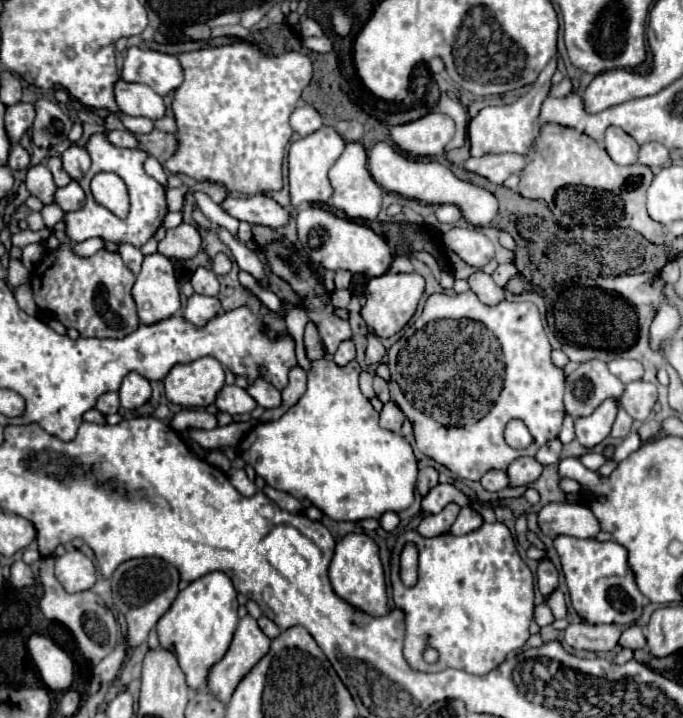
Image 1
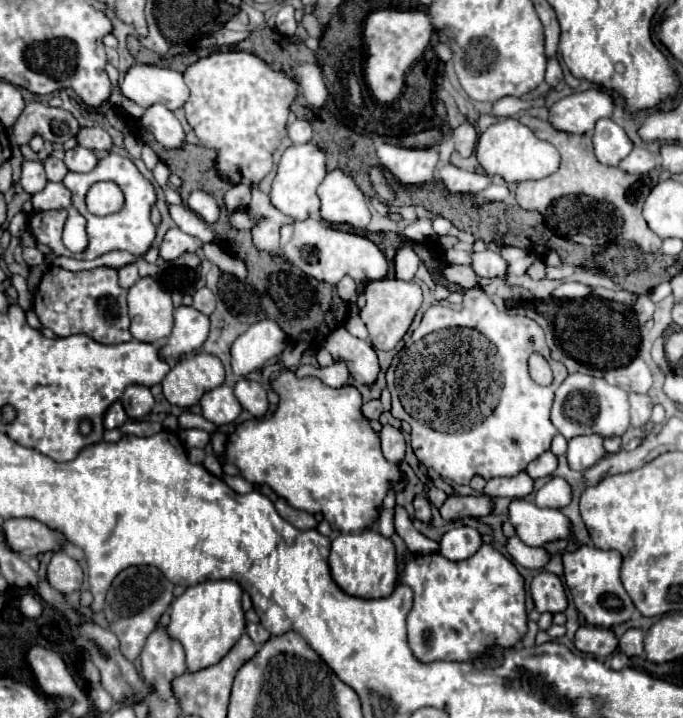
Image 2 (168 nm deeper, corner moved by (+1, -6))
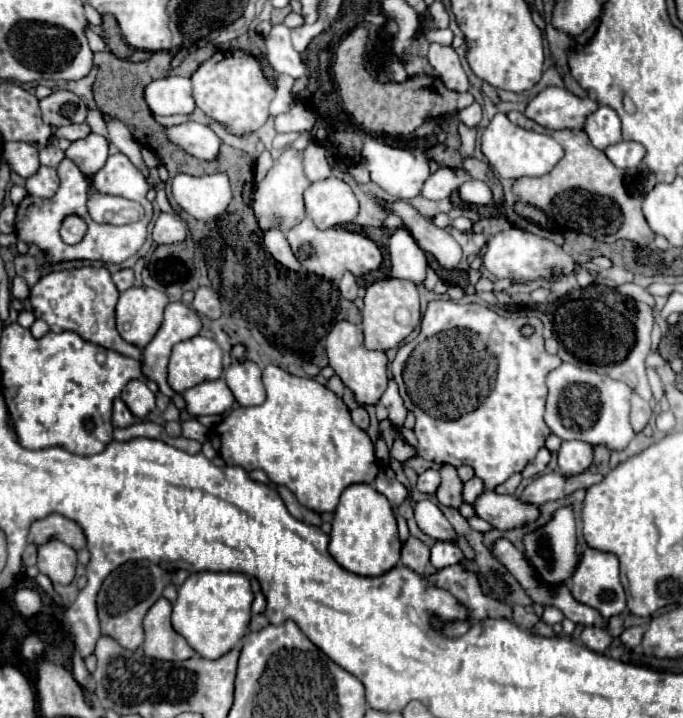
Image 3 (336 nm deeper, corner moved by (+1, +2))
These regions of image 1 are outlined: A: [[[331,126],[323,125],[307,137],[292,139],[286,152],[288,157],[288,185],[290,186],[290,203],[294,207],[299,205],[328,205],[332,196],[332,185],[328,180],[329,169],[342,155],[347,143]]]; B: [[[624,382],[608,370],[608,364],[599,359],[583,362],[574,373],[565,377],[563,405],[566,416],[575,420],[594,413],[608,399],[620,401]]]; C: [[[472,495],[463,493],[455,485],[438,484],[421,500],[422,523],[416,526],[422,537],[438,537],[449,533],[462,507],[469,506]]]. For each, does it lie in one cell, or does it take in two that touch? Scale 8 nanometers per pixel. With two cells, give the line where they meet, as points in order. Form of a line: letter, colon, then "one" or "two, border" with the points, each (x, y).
A: one
B: one
C: two, border (460, 508), (456, 503), (450, 502), (440, 512), (422, 514)

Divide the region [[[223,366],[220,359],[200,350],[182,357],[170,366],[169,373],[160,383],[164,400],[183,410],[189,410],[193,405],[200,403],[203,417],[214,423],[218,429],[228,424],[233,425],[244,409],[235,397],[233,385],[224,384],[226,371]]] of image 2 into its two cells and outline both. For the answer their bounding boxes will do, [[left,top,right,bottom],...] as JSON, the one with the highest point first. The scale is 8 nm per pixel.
[[164,352,226,410],[200,384,244,429]]

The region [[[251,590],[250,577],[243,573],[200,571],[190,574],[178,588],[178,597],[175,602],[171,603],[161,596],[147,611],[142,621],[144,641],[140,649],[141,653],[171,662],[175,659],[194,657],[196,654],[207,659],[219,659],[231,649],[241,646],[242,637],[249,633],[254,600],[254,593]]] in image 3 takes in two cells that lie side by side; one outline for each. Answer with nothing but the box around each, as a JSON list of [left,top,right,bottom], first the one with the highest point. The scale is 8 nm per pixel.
[[172,571,254,660],[141,596,195,661]]

